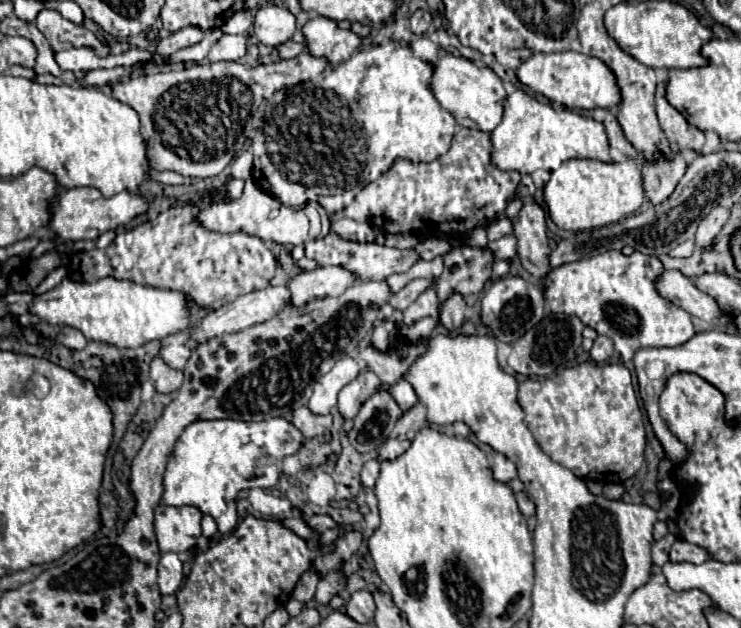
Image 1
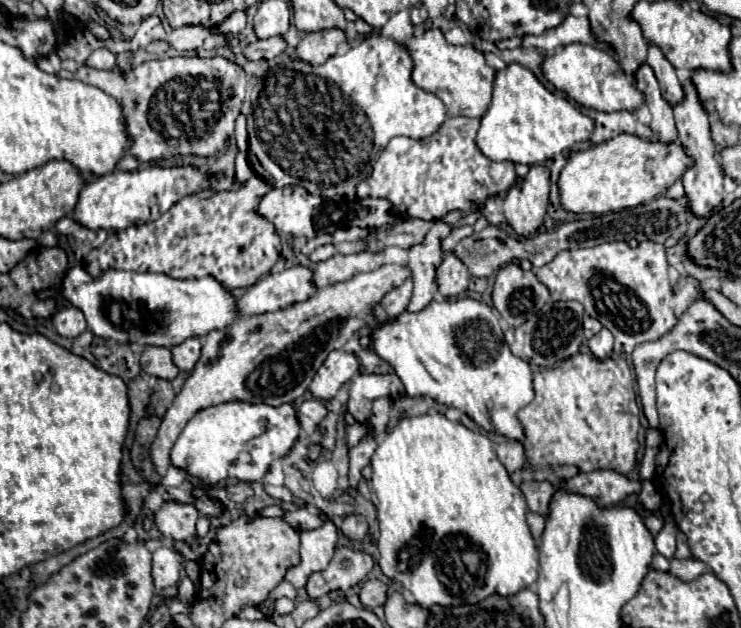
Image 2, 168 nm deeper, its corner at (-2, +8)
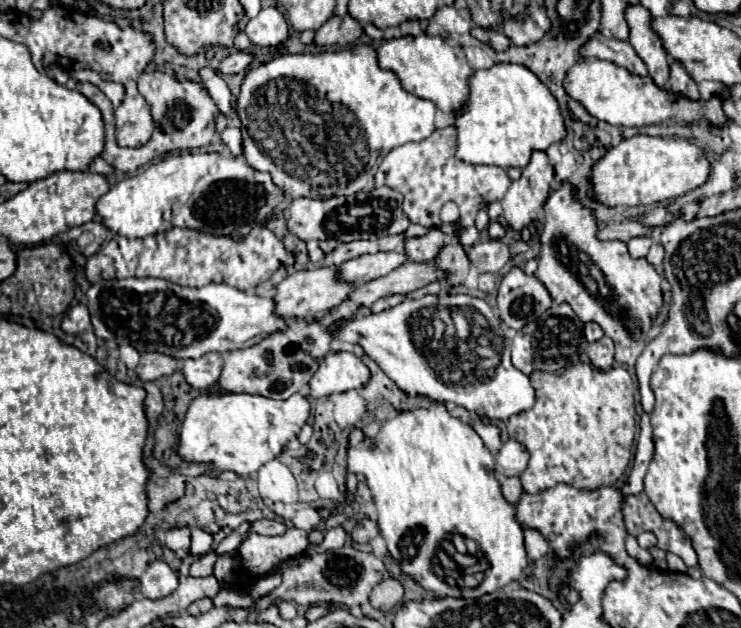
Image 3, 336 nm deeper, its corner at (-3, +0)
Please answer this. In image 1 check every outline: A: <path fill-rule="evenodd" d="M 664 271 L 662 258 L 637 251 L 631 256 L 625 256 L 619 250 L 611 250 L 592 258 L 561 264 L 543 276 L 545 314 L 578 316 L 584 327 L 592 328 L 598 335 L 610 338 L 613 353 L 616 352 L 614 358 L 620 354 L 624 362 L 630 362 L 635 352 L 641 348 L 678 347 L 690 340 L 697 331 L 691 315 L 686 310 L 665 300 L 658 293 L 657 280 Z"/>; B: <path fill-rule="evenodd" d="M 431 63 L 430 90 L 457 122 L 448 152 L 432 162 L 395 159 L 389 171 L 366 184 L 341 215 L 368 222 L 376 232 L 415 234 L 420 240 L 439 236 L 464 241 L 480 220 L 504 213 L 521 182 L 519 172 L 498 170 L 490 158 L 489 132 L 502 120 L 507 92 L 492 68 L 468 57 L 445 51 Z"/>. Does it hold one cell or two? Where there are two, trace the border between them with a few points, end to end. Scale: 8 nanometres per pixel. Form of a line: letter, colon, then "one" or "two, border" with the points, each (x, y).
A: one
B: two, border (457, 125), (464, 125), (488, 133)

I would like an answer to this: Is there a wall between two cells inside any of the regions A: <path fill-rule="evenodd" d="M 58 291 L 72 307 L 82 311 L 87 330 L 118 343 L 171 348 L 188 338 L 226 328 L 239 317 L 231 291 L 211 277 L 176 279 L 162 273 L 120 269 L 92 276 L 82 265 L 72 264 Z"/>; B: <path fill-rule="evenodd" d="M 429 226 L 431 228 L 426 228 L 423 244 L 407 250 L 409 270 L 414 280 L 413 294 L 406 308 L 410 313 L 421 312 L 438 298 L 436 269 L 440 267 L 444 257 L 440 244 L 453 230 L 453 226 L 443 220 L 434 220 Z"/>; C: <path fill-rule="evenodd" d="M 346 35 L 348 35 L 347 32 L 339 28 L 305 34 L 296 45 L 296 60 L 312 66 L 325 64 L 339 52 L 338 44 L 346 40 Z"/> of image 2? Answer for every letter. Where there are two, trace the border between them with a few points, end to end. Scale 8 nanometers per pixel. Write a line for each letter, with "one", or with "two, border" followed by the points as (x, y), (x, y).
A: one
B: one
C: one

